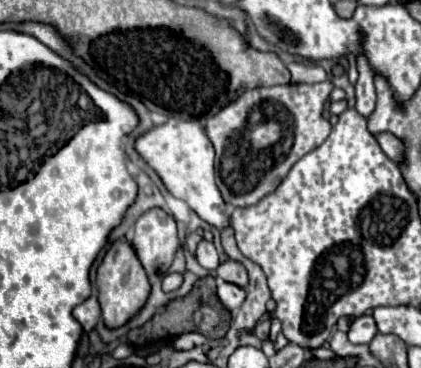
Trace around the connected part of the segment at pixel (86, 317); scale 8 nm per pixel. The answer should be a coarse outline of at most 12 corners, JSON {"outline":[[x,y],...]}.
{"outline":[[97,297],[73,309],[73,317],[89,333],[101,319]]}

